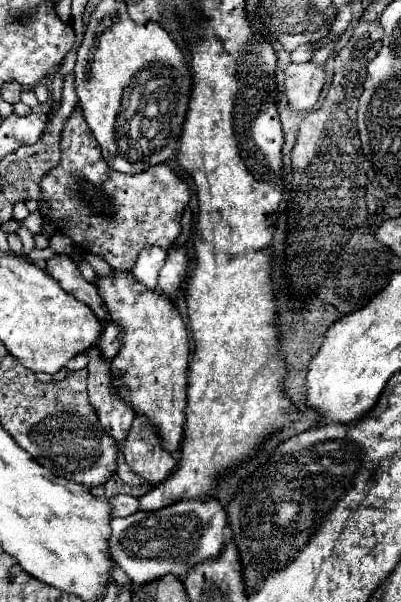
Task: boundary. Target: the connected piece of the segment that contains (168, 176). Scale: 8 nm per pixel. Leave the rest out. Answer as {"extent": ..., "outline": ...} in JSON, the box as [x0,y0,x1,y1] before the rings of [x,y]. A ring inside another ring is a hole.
{"extent":[38,107,190,271],"outline":[[[76,107],[64,123],[60,163],[42,177],[40,191],[42,199],[38,201],[38,211],[44,213],[60,233],[68,235],[78,251],[102,257],[116,271],[130,271],[144,247],[158,245],[170,249],[182,231],[182,211],[190,201],[188,183],[166,163],[158,163],[134,175],[110,169],[80,107]],[[84,181],[92,183],[100,193],[106,203],[106,213],[88,207],[88,199],[82,195]]]}

